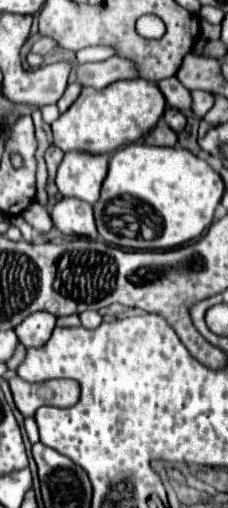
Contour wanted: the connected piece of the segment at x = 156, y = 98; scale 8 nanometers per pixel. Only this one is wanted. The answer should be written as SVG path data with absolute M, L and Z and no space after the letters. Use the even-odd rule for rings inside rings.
M141 77L115 81L101 91L85 87L77 101L57 121L53 121L53 145L57 145L61 151L85 149L89 153L109 153L149 133L163 115L163 109L165 97L157 83Z

